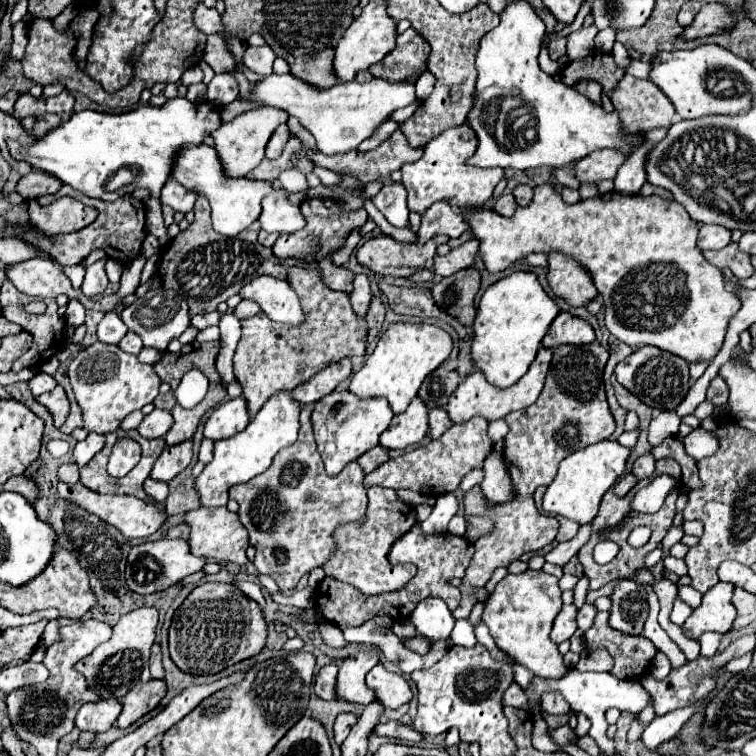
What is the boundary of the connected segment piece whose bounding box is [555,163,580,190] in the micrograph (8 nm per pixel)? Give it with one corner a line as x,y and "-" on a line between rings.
571,163
571,165
567,165
567,167
557,169
557,171
555,171
555,179
557,179
563,187
577,190
580,185
579,181
575,181
575,177
571,175
571,167
573,167
573,165
575,165
575,163

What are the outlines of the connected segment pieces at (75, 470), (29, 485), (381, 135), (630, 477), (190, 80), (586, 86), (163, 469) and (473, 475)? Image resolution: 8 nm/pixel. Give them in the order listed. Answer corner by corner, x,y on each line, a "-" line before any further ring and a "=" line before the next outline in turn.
75,463
64,464
58,470
59,481
75,485
80,480
80,469
=
13,477
13,479
9,479
3,487
1,487
1,491
17,491
17,493
23,493
31,503
35,503
35,497
37,497
37,491
35,491
37,487
35,487
35,481
31,481
31,479
27,479
27,477
=
387,119
387,123
381,123
381,125
375,129
375,133
359,145
359,151
371,151
371,149
379,147
397,127
399,127
399,125
397,125
393,119
=
627,473
625,477
621,477
621,479
619,479
619,483
615,485
613,493
615,493
615,495
625,495
625,493
635,485
635,483
637,483
635,475
633,475
633,473
=
191,67
191,69
187,69
187,71
183,73
181,83
183,83
183,85
193,85
193,83
199,83
201,79
203,79
201,67
=
583,80
575,86
575,89
585,95
587,99
599,103
599,95
601,95
601,87
599,87
599,83
595,83
593,80
=
191,441
173,445
173,447
165,447
163,453
159,455
159,459
155,461
149,477
155,481
169,483
173,477
177,477
191,463
191,457
193,457
=
473,469
473,471
469,471
469,473
463,477
463,481
461,481
461,489
463,489
465,493
471,491
475,485
481,485
483,477
485,477
485,473
483,473
481,469

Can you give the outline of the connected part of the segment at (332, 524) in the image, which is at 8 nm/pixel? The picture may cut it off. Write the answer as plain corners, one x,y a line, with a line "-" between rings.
305,405
301,409
301,429
297,441
291,447
279,451
279,455
275,455
271,467
263,475
257,475
249,483
235,485
229,491
229,497
239,503
239,519
249,533
249,543
255,547
257,573
269,575
281,591
293,589
305,573
323,565
329,555
333,555
333,531
337,525
343,525
347,521
359,521
367,511
367,489
363,487
365,475
357,461
348,463
336,476
330,477
325,473
313,437
311,407
313,405

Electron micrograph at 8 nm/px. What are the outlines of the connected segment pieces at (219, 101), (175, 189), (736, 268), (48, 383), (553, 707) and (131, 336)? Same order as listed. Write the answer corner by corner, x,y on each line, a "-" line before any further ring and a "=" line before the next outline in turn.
221,73
211,79
207,85
207,101
213,105
229,105
239,97
239,85
231,73
=
169,179
163,189
161,189
161,203
163,205
169,205
173,207
175,211
181,211
181,213
187,213
193,209
195,205
195,199
197,199
197,193
193,191
187,191
179,181
175,179
=
731,243
731,245
727,245
725,249
719,249
719,251
705,251
703,257
719,269
729,267
733,271
733,275
739,277
739,279
751,277
753,271
755,271
749,257
737,249
737,243
=
37,373
31,381
29,381
29,391
35,395
35,397
39,397
41,393
49,393
49,391
53,391
55,389
55,379
51,377
51,375
47,375
47,373
=
555,691
543,695
543,703
541,705
551,715
561,715
561,713
569,713
571,711
569,705
567,705
567,701
559,693
555,693
=
129,331
123,341
119,343
119,347
125,351
125,353
131,353
131,355
139,355
139,351
143,349
143,341
139,339
139,335
135,335
133,331

